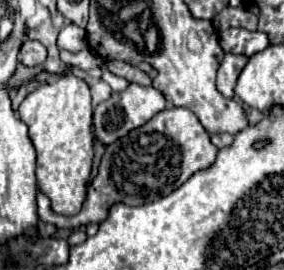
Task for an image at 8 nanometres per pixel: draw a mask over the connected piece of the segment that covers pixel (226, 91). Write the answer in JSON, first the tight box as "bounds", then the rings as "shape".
{"bounds":[217,53,249,97],"shape":[[[225,53],[219,71],[217,71],[217,89],[225,95],[225,97],[233,97],[233,87],[235,87],[235,79],[239,77],[239,73],[243,71],[245,63],[249,57],[245,55],[235,55],[235,53]]]}

